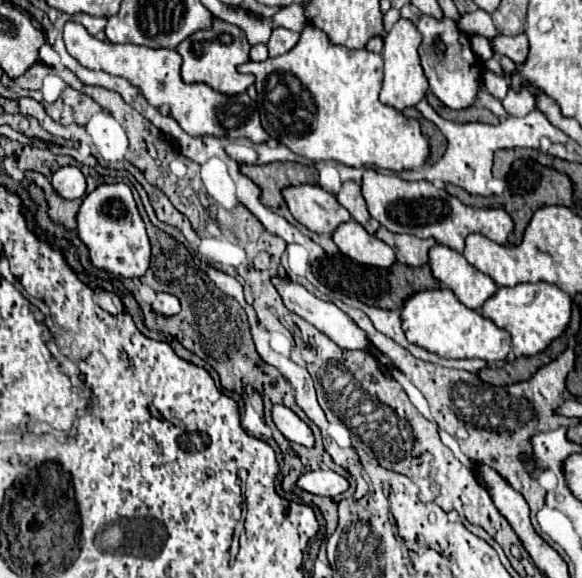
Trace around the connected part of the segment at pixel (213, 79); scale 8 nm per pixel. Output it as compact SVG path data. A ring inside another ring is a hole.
M213 18L211 28L191 34L177 46L177 50L183 58L181 78L185 82L205 82L223 94L241 94L255 82L255 78L251 74L237 72L237 66L249 60L249 48L251 46L249 46L243 30L239 30L237 26L233 26L229 22Z

